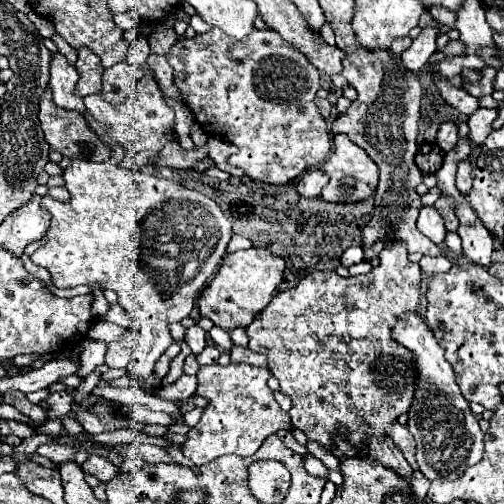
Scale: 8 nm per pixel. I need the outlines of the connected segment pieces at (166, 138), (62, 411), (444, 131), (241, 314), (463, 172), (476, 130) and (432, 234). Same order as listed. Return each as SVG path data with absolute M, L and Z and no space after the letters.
M144 73L144 77L138 81L136 93L132 93L126 103L120 103L118 107L110 107L102 99L102 95L94 93L84 99L86 109L92 113L94 119L104 121L112 129L112 139L122 143L126 147L126 157L120 163L122 167L128 167L132 171L140 171L148 161L156 159L156 155L168 145L176 141L176 123L174 123L174 109L164 101L160 89L154 85L152 73Z
M66 391L55 392L39 403L44 409L47 419L55 419L66 415L71 410L73 399Z
M444 123L438 131L438 137L436 137L436 145L448 153L450 149L454 149L458 143L458 127L454 123Z
M246 249L236 251L224 257L224 263L212 283L204 289L198 299L198 309L202 317L208 317L214 325L224 331L232 331L236 327L248 327L266 305L270 305L276 287L284 279L284 259L272 255L268 249Z
M462 161L462 165L458 167L458 175L456 175L456 187L458 191L462 191L462 195L468 195L470 193L470 187L472 187L472 167L470 167L470 161Z
M482 107L478 111L474 111L474 115L470 115L468 127L470 127L472 143L484 143L484 139L492 131L492 121L496 119L496 115L498 115L496 111L482 109Z
M424 207L418 215L418 221L416 221L418 229L430 239L434 241L438 247L444 245L444 237L446 237L446 227L444 227L444 221L442 217L438 215L438 211L434 207Z

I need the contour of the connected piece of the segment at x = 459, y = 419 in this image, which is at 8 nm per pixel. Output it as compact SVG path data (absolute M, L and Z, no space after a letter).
M418 313L404 315L394 327L392 337L404 347L412 349L418 367L418 387L414 403L408 411L408 429L416 439L416 461L420 471L430 479L458 479L470 465L478 463L484 453L484 431L478 425L476 415L470 411L468 401L458 391L456 375L450 363L444 359L442 347L436 343L430 327Z

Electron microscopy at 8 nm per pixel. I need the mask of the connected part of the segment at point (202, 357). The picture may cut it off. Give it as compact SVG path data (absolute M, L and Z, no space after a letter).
M208 345L200 355L196 355L196 359L198 359L200 365L212 365L212 363L218 361L218 357L220 357L220 349L212 347L212 345Z

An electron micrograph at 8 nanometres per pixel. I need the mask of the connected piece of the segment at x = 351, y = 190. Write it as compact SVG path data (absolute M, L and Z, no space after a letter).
M342 133L334 135L334 149L322 165L322 171L330 177L330 183L322 189L322 201L326 203L354 203L370 199L378 185L378 167L374 167L374 161Z

